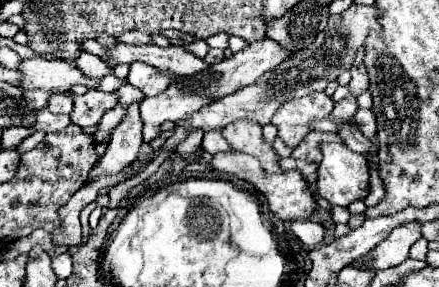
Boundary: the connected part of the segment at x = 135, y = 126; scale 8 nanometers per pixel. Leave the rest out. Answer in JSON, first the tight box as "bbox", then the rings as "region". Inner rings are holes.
{"bbox":[87,102,143,182],"region":[[[135,102],[127,108],[123,122],[113,130],[113,136],[107,144],[107,150],[101,156],[101,160],[95,164],[95,168],[91,170],[87,182],[95,182],[95,178],[99,178],[103,174],[123,172],[137,158],[141,142],[143,142],[143,138],[141,138],[139,104]]]}

